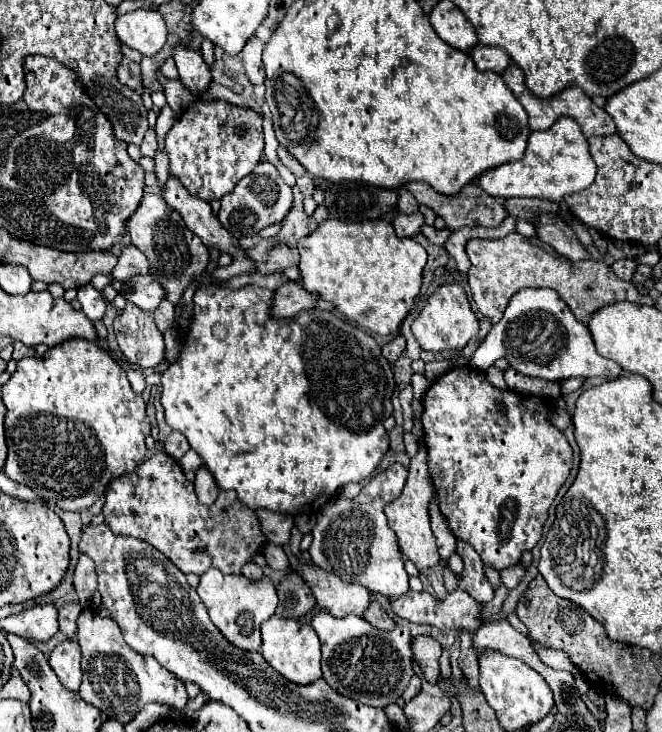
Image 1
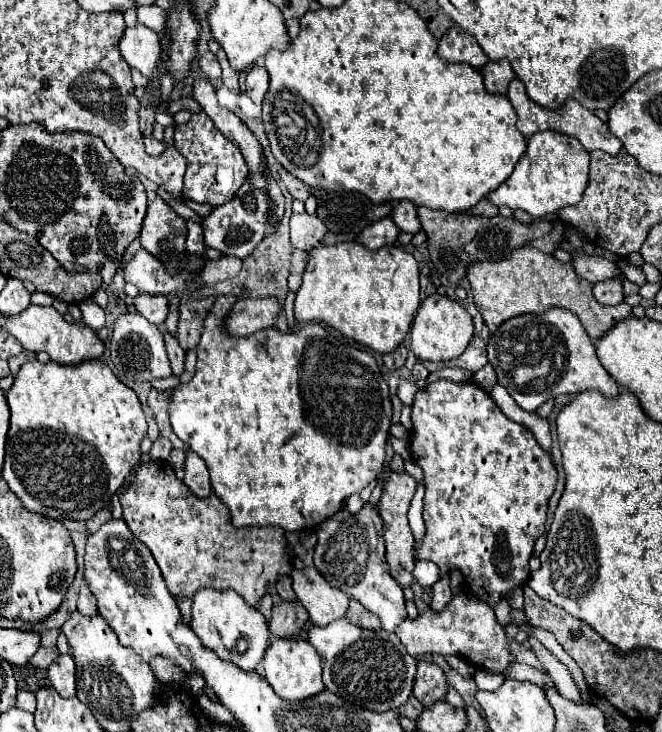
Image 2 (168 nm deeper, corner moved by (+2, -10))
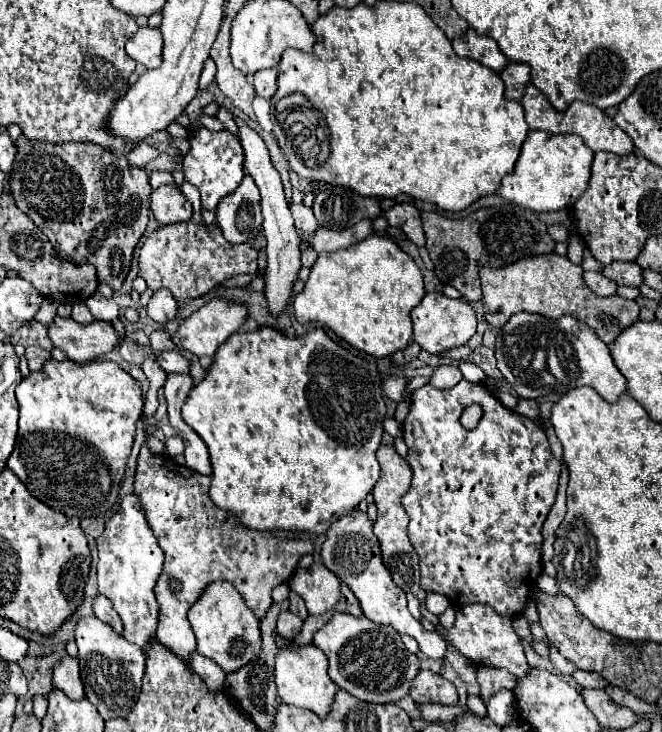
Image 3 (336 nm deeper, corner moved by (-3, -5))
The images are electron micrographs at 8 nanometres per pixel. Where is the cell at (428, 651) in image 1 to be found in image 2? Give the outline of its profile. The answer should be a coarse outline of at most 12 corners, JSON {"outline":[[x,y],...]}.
{"outline":[[418,663],[412,695],[430,707],[448,683],[436,663]]}

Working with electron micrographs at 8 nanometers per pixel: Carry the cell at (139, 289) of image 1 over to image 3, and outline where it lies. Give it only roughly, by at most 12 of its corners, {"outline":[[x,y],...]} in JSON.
{"outline":[[157,290],[147,314],[159,324],[177,316],[177,302],[169,290]]}

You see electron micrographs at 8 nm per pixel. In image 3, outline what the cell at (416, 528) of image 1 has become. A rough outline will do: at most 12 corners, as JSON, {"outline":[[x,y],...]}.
{"outline":[[393,446],[377,450],[373,488],[383,562],[395,584],[425,602],[407,536],[413,470]]}

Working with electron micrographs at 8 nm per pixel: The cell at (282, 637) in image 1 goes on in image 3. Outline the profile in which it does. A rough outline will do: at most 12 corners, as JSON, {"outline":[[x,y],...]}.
{"outline":[[315,644],[279,648],[281,702],[329,712],[337,686]]}

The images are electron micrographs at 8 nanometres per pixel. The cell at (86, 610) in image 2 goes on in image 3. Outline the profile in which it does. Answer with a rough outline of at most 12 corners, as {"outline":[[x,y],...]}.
{"outline":[[97,594],[93,614],[107,622],[117,634],[123,630],[121,618],[109,598]]}

